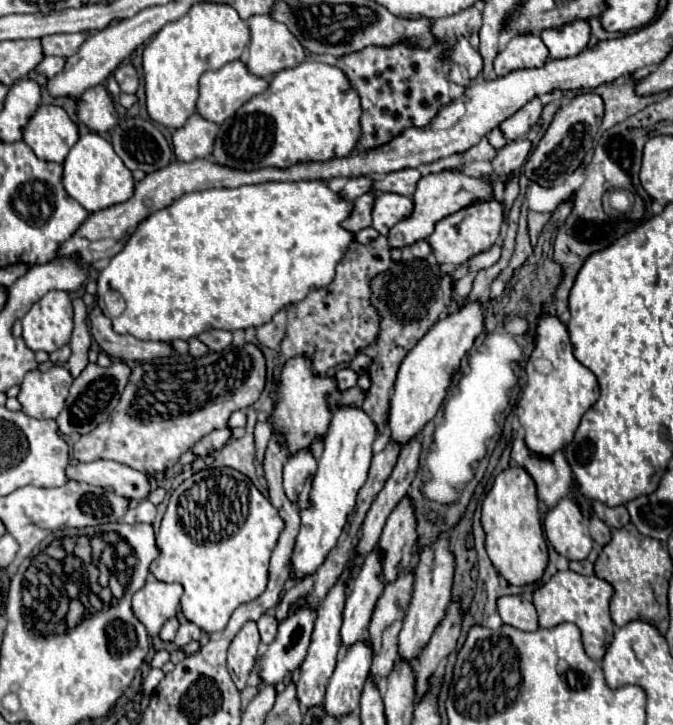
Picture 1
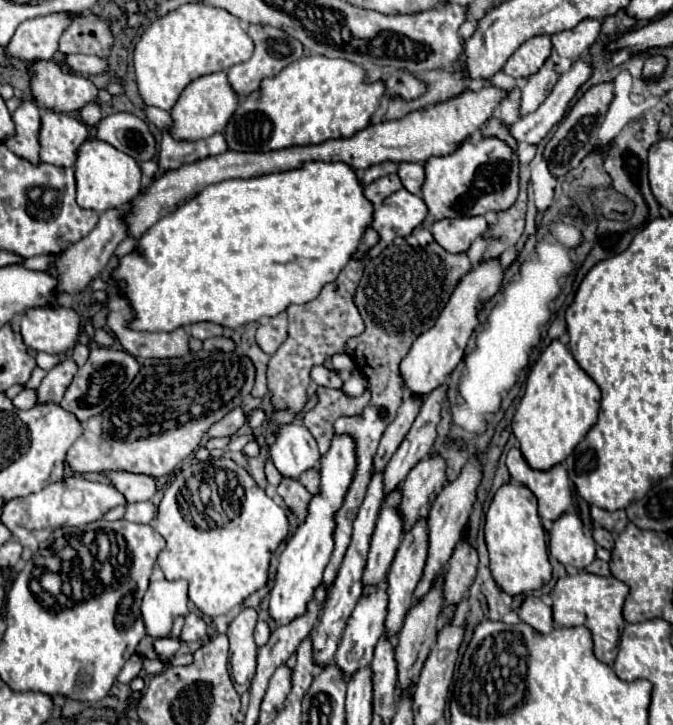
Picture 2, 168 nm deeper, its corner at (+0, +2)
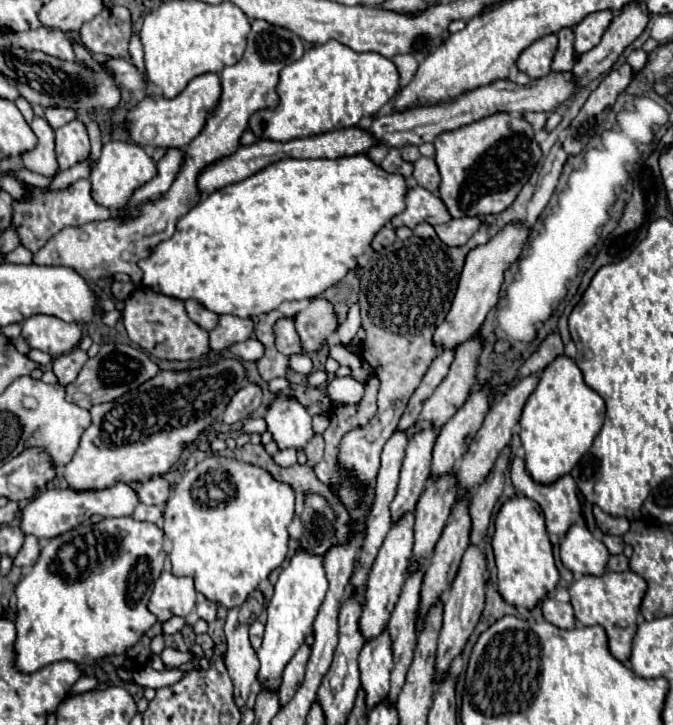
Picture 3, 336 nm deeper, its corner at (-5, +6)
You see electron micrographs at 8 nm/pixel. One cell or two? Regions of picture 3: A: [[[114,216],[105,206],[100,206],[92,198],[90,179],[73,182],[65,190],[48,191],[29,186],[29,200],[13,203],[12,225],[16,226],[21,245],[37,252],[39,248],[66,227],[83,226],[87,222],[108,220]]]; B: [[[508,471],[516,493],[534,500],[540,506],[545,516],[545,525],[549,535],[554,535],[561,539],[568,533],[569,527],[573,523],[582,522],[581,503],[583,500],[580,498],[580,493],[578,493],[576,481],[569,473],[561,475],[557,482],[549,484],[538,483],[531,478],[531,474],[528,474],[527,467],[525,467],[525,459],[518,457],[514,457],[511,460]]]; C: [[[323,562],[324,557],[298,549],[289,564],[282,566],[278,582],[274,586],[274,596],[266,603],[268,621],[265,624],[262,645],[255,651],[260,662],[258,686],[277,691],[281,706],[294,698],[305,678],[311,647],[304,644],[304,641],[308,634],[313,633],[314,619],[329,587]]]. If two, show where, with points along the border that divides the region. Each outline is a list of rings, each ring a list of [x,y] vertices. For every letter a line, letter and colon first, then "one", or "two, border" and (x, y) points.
A: one
B: one
C: two, border (304, 644), (292, 655), (285, 665), (278, 691)

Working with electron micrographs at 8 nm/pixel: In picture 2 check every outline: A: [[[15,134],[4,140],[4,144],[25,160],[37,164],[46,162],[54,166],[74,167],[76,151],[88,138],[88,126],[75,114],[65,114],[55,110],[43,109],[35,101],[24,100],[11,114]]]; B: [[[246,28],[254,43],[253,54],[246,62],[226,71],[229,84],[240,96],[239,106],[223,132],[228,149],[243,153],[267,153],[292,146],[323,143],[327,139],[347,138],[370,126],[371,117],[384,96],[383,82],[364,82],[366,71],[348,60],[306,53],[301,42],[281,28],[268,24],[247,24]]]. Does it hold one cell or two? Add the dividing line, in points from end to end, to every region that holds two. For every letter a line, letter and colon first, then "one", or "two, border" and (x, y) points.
A: two, border (41, 109), (37, 138), (40, 161)
B: two, border (305, 52), (302, 57), (274, 75), (267, 76), (257, 89), (240, 99)

